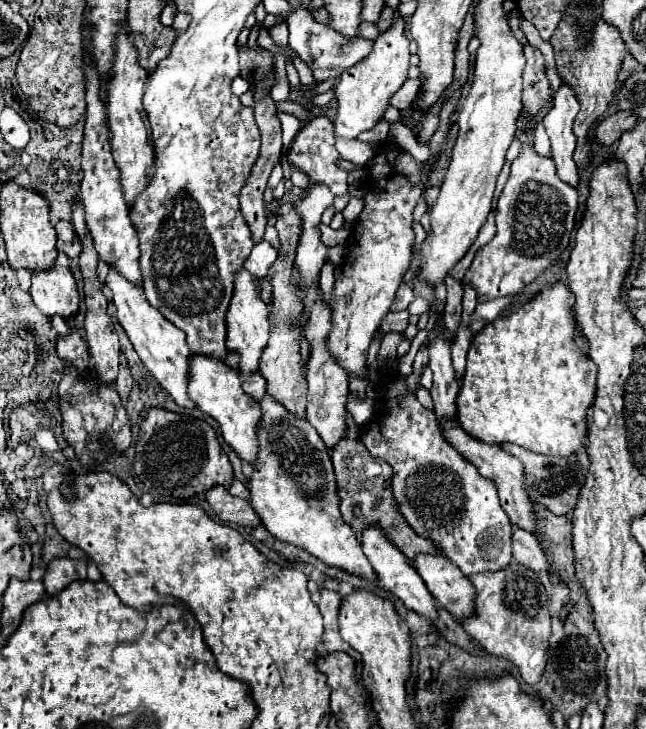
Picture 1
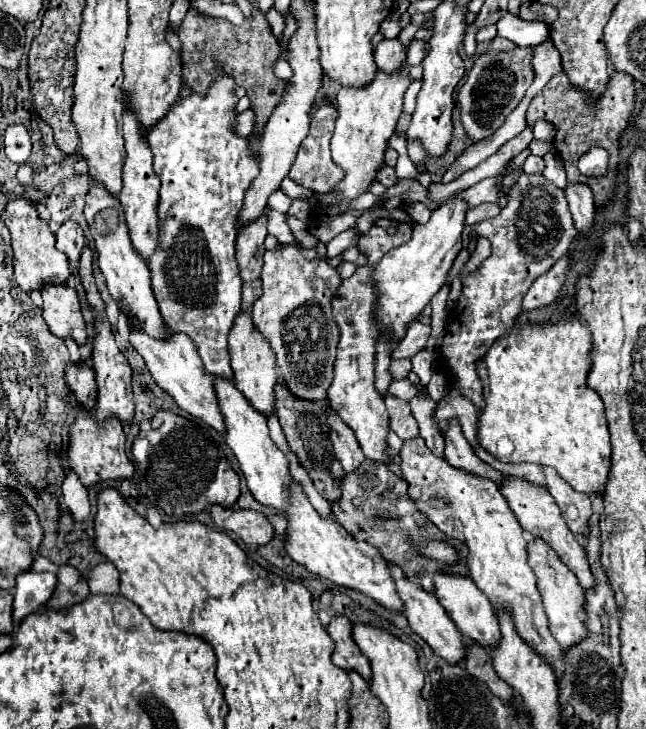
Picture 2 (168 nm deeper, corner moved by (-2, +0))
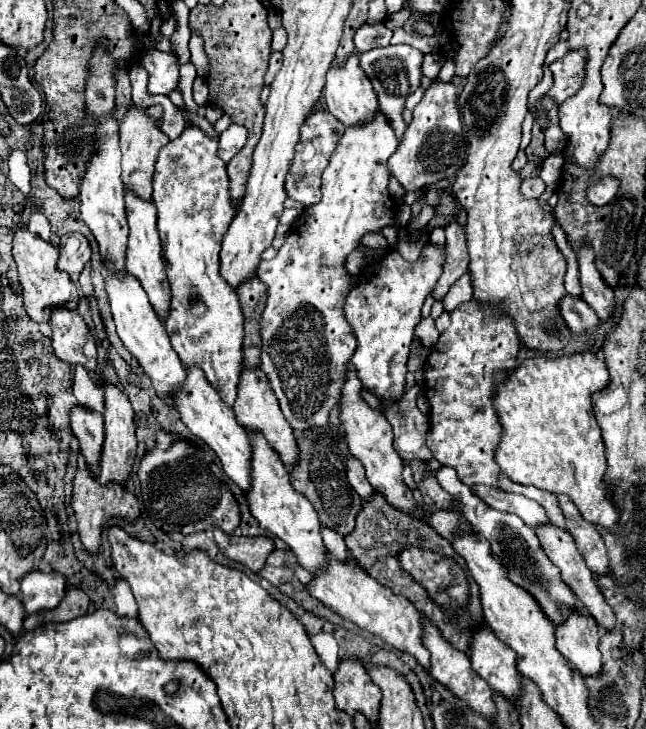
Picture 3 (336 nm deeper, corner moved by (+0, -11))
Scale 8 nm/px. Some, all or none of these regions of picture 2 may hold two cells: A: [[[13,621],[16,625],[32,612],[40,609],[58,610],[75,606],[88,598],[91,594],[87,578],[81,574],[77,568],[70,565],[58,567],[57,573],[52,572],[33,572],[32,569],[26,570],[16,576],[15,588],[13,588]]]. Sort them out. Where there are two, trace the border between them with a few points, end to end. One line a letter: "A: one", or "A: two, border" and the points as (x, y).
A: two, border (57, 573), (55, 589), (45, 602), (44, 607)

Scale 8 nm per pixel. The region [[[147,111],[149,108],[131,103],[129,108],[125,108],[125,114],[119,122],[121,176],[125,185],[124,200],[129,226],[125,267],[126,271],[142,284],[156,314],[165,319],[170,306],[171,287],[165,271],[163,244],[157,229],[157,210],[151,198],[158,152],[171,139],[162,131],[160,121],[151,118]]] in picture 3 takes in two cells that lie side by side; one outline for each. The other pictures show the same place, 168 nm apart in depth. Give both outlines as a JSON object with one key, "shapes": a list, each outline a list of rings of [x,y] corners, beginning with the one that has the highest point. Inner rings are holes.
{"shapes":[[[[133,103],[130,104],[129,108],[125,108],[125,114],[119,122],[119,147],[121,149],[121,176],[122,182],[125,185],[125,190],[130,190],[130,192],[133,192],[139,198],[151,200],[153,192],[153,174],[158,152],[160,152],[162,147],[165,147],[171,139],[162,131],[160,121],[151,118],[147,111],[149,111],[149,108]]],[[[125,190],[124,200],[127,224],[129,226],[125,253],[126,271],[134,275],[135,279],[138,279],[144,291],[146,291],[150,304],[154,307],[156,314],[160,315],[160,318],[165,319],[170,306],[171,287],[165,271],[163,244],[157,229],[156,207],[152,200],[139,198],[130,190]]]]}

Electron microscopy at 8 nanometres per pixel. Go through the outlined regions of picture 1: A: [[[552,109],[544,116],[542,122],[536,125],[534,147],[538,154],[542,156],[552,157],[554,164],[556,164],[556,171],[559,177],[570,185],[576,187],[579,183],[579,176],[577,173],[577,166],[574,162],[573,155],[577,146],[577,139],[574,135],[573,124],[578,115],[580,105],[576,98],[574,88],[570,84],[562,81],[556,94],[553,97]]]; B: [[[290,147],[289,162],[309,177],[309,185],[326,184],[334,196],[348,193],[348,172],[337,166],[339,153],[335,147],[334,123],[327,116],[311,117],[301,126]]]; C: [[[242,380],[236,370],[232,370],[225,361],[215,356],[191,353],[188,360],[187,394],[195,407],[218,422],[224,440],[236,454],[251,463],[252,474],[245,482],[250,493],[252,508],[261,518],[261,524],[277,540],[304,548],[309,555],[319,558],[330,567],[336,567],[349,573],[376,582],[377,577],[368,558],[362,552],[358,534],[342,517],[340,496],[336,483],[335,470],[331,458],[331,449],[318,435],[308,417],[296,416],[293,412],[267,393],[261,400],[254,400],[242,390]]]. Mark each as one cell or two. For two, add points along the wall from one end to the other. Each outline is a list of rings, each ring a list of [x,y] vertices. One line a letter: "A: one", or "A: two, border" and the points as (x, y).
A: two, border (542, 122), (541, 124), (549, 140), (551, 156)
B: one
C: two, border (257, 401), (261, 415), (255, 428), (257, 450), (252, 463)

